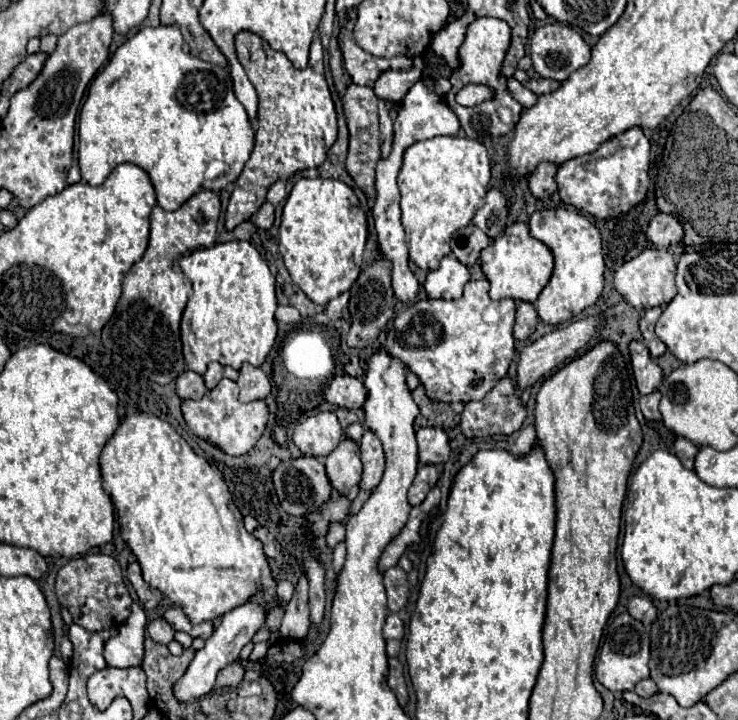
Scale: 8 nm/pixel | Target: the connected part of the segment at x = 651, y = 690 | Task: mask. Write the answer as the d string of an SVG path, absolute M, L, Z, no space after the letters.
M643 679L643 681L635 687L635 693L637 693L639 697L651 697L651 695L657 693L657 685L655 685L651 679Z

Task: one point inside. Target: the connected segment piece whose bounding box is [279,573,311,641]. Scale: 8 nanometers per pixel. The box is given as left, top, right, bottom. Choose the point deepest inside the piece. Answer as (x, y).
(295, 624)

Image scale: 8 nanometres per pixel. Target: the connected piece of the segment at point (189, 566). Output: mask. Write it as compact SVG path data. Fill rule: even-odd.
M133 413L123 417L113 437L105 443L99 463L103 489L111 497L119 517L119 533L137 555L143 579L179 605L189 621L213 621L247 601L263 605L267 613L281 607L275 591L277 581L271 575L263 545L257 537L245 531L243 515L233 505L223 477L207 463L207 459L199 457L167 421L153 413Z

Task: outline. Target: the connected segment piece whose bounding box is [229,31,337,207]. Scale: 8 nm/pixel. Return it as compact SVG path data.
M243 31L235 39L237 57L243 65L245 73L249 73L249 81L253 83L257 97L259 97L259 111L257 111L257 133L255 133L255 149L251 151L251 159L247 161L245 169L241 171L239 179L235 181L235 189L229 197L229 205L257 205L261 207L265 203L267 189L279 181L287 179L297 171L303 169L315 169L327 158L327 151L337 139L337 113L327 81L325 81L325 69L323 69L323 47L319 35L315 35L311 43L311 55L307 69L295 69L289 59L281 53L269 47L267 41L257 37L255 33Z

